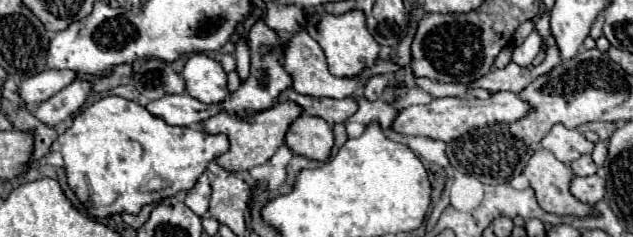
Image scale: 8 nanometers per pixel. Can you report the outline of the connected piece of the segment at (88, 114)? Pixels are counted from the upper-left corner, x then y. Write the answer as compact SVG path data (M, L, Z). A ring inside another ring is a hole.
M113 95L99 99L97 103L75 115L73 125L65 129L65 133L61 133L51 145L51 151L63 155L69 187L75 191L77 199L83 203L87 213L99 219L111 217L115 213L135 215L141 211L143 205L157 203L179 191L189 191L195 185L197 177L207 169L209 161L225 153L227 149L229 141L225 135L209 135L205 131L189 127L171 127L159 117L153 117L145 107ZM155 175L159 175L165 181L165 187L161 191L145 191L147 181L153 179Z

